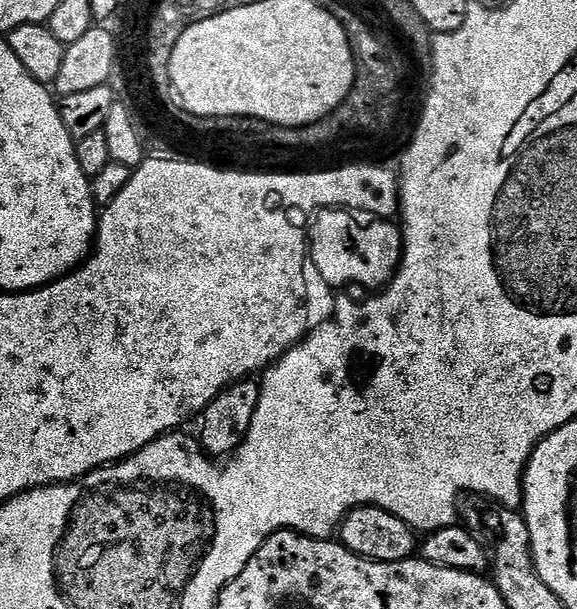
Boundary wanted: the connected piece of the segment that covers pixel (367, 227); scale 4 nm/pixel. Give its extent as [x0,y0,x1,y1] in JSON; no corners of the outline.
[311,208,404,290]

